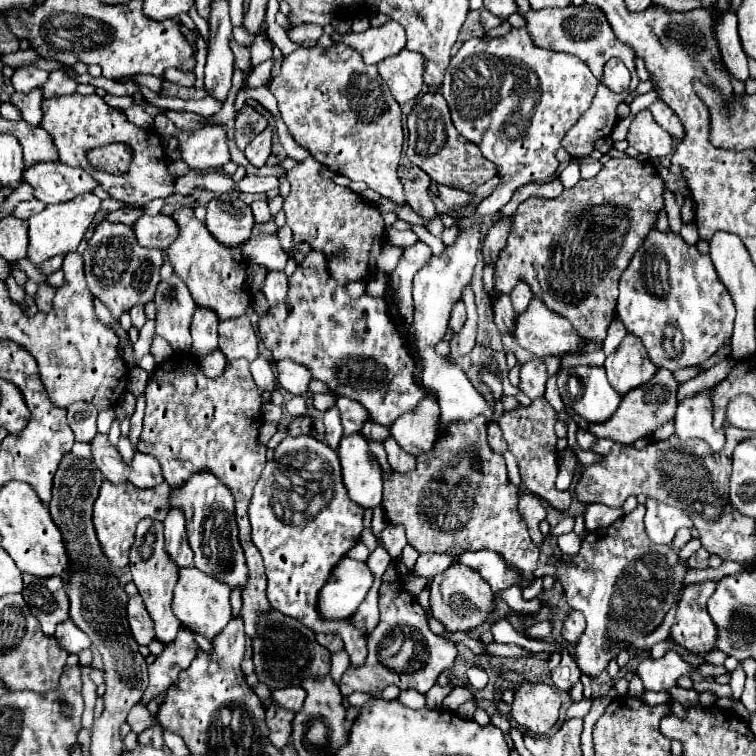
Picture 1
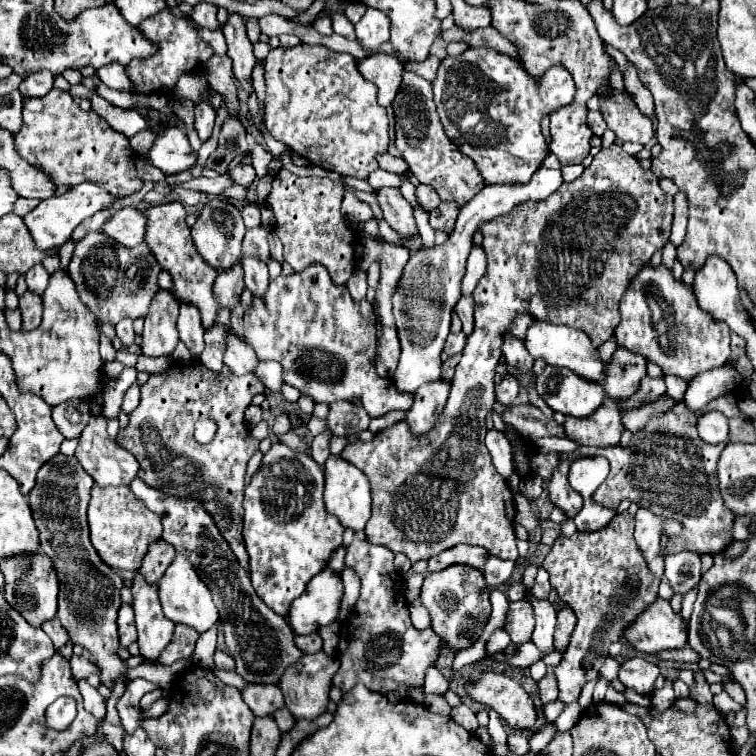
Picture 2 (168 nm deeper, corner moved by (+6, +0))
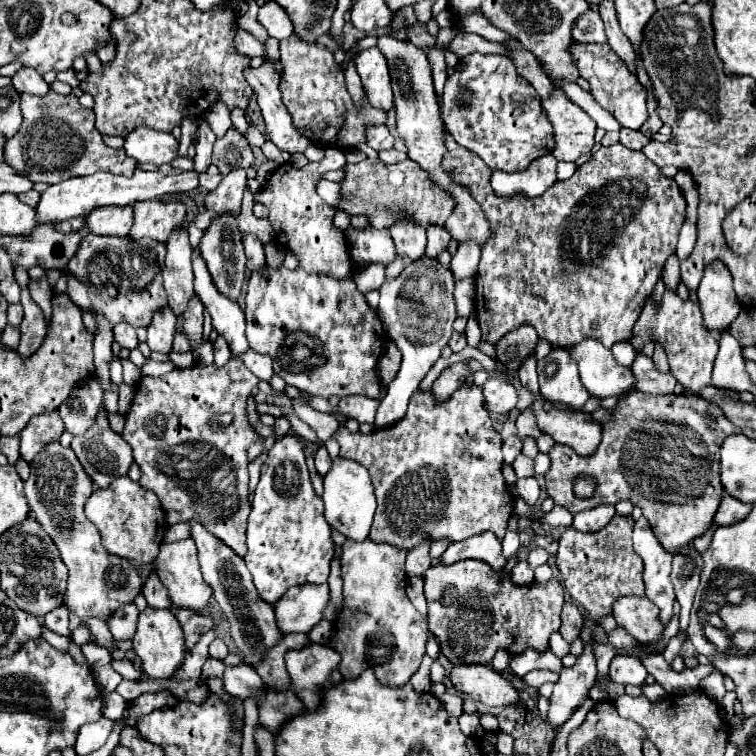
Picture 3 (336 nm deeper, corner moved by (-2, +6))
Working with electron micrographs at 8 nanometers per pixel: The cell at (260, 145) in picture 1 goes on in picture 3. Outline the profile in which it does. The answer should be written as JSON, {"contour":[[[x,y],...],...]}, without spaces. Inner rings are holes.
{"contour":[[[235,169],[223,177],[219,187],[205,197],[205,205],[213,215],[221,213],[239,213],[241,199],[247,189],[247,169]]]}

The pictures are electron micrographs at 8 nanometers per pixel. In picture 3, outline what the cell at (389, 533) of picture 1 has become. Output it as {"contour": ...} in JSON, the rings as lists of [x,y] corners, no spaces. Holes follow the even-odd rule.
{"contour":[[[347,539],[343,543],[341,571],[345,601],[335,621],[331,647],[341,655],[339,671],[345,679],[355,679],[365,669],[373,669],[379,683],[401,687],[421,665],[427,643],[433,635],[427,621],[415,611],[405,593],[405,557],[407,551],[371,539]]]}

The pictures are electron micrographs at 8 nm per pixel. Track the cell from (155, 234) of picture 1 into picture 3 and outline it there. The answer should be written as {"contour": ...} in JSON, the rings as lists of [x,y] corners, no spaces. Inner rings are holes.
{"contour":[[[99,207],[85,217],[85,227],[95,235],[127,237],[133,227],[133,207]]]}

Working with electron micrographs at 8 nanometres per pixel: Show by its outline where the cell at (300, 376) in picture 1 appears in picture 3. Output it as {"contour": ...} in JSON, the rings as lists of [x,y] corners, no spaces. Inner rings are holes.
{"contour":[[[249,349],[245,355],[241,355],[241,361],[245,363],[245,367],[257,375],[263,381],[271,381],[273,377],[273,361],[269,359],[269,355],[261,355],[253,349]]]}

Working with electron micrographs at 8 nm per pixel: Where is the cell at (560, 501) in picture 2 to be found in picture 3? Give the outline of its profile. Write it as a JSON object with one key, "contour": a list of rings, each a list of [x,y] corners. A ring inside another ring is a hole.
{"contour":[[[631,391],[619,399],[613,413],[615,419],[603,423],[603,441],[593,455],[583,457],[561,443],[549,451],[551,469],[545,473],[547,493],[571,513],[601,503],[615,505],[627,499],[643,509],[661,545],[669,553],[677,553],[713,527],[713,517],[723,499],[719,449],[739,429],[723,415],[721,407],[709,405],[709,401],[697,395],[645,395]],[[713,411],[719,417],[719,429],[709,429],[703,423],[703,415],[713,415]],[[591,475],[597,483],[593,497],[577,497],[573,491],[575,479]]]}

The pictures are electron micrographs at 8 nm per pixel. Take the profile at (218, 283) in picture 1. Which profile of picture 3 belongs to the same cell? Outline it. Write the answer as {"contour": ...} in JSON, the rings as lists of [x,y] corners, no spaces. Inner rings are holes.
{"contour":[[[141,201],[133,205],[135,225],[129,233],[131,239],[153,239],[167,243],[175,229],[185,227],[187,209],[181,201]]]}

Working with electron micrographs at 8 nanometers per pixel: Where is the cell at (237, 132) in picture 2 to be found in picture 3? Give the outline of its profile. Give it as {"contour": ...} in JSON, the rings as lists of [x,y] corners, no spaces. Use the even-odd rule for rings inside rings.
{"contour":[[[231,127],[221,139],[217,139],[213,147],[213,165],[219,167],[221,175],[227,175],[237,167],[253,165],[251,145],[235,127]]]}

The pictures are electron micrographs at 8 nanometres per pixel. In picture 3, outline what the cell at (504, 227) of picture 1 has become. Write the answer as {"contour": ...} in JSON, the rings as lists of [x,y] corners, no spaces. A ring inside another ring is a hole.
{"contour":[[[465,277],[457,281],[455,287],[455,303],[457,303],[457,315],[469,317],[475,307],[475,277]]]}

